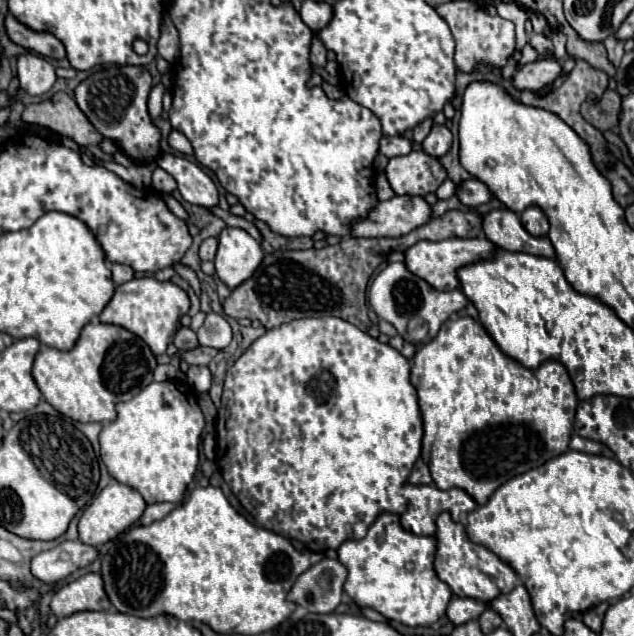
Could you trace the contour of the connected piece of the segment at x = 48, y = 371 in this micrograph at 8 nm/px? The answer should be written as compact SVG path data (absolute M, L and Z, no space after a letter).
M90 322L82 328L80 338L76 340L72 350L60 352L56 348L44 346L34 358L32 376L34 376L38 390L46 398L46 402L50 406L54 406L60 414L64 414L72 420L78 420L78 422L110 422L116 418L114 406L118 402L126 402L126 400L134 398L144 386L148 386L148 382L154 380L152 378L154 368L156 368L156 358L154 358L152 350L140 338L136 338L132 332L128 332L120 326L114 326L114 324Z

